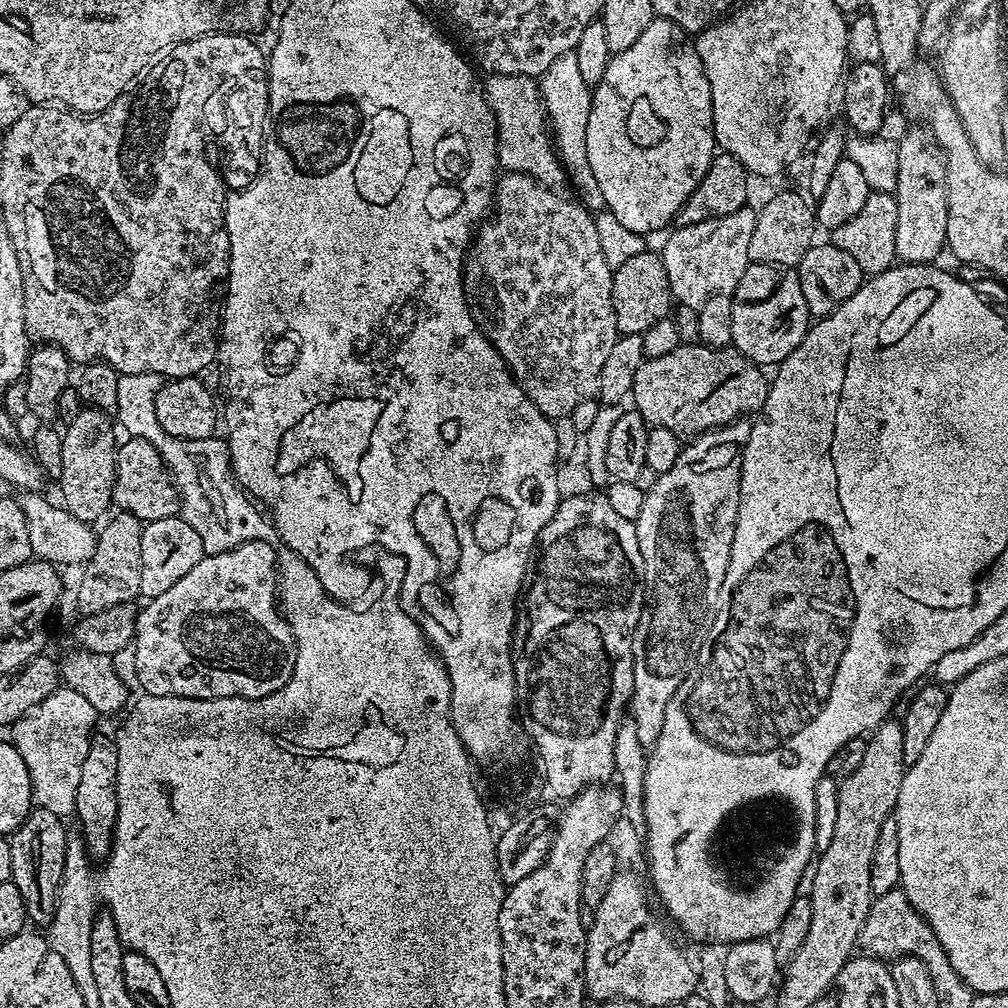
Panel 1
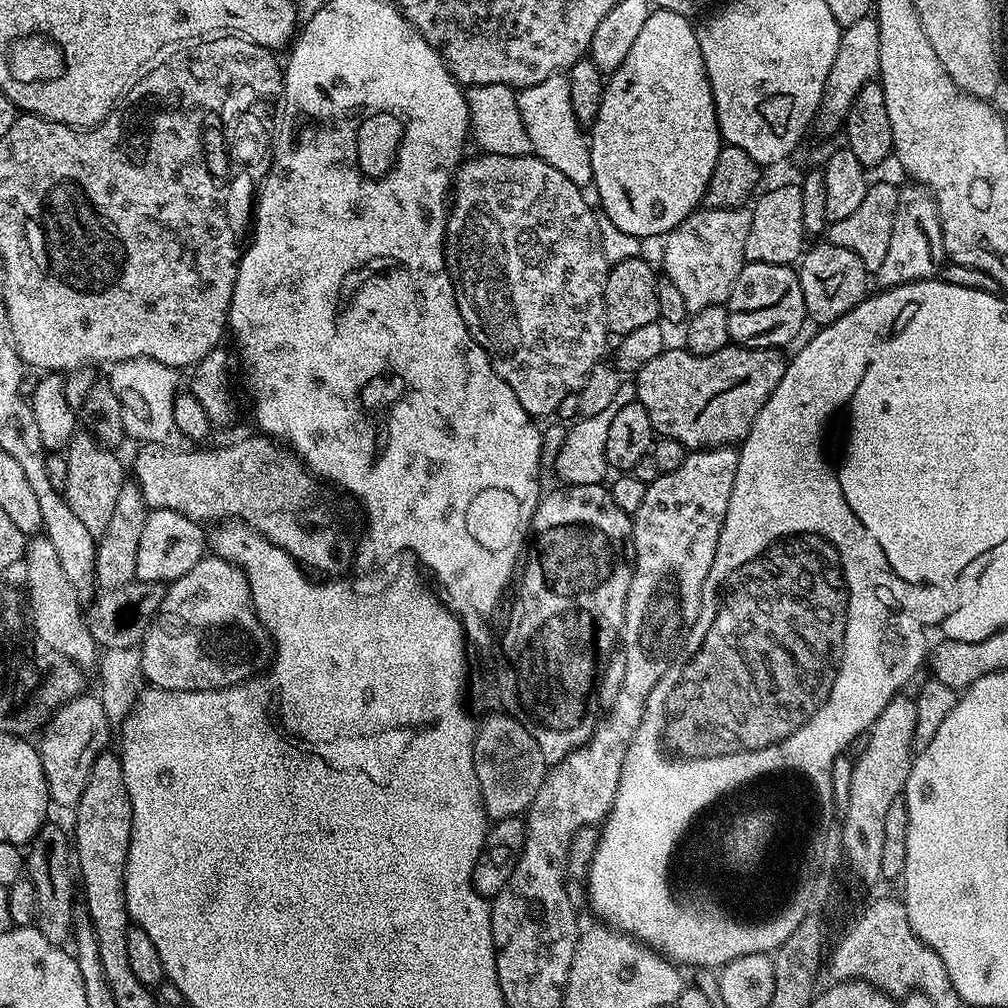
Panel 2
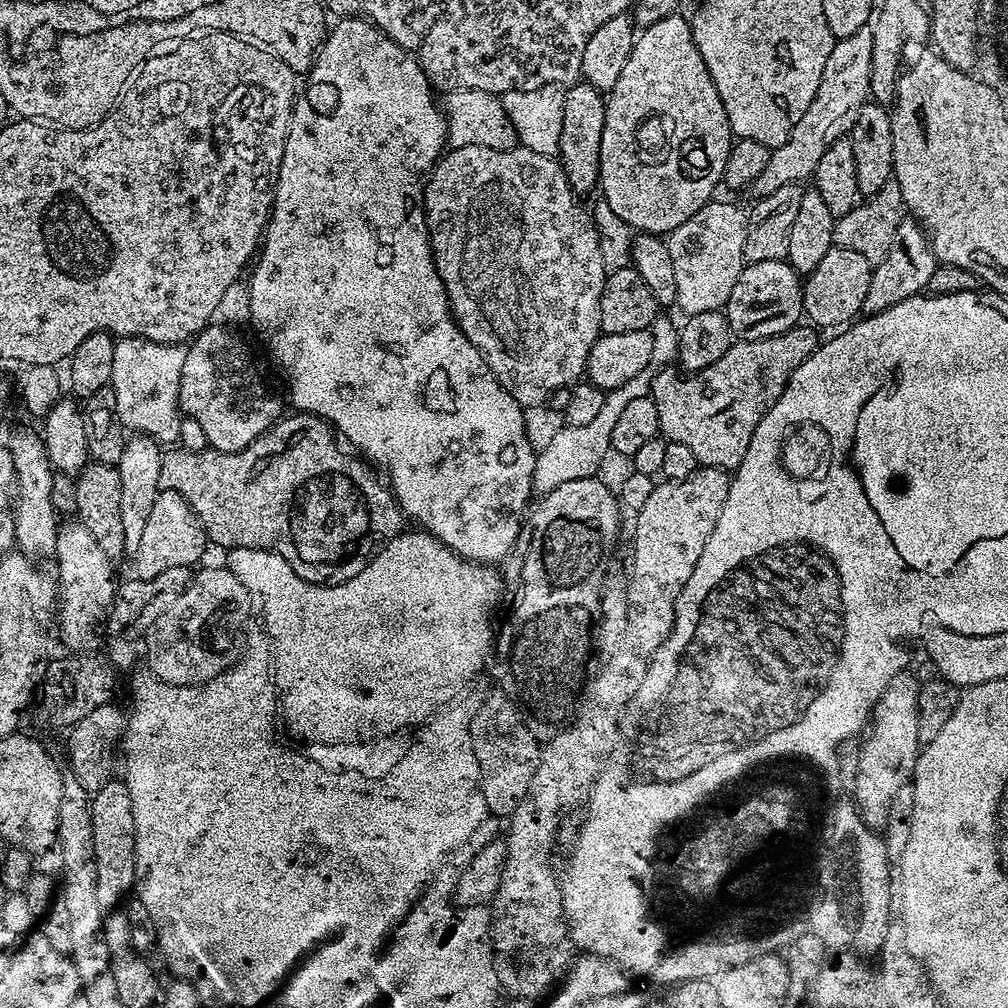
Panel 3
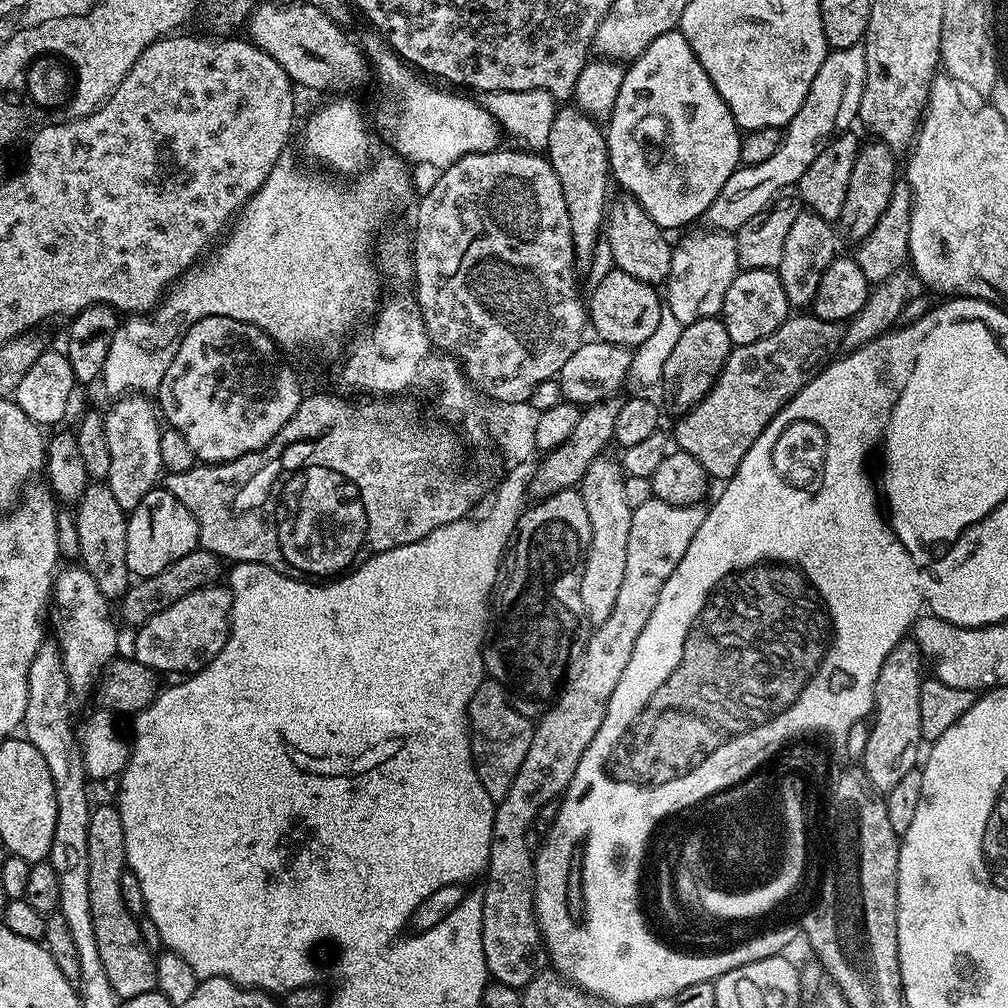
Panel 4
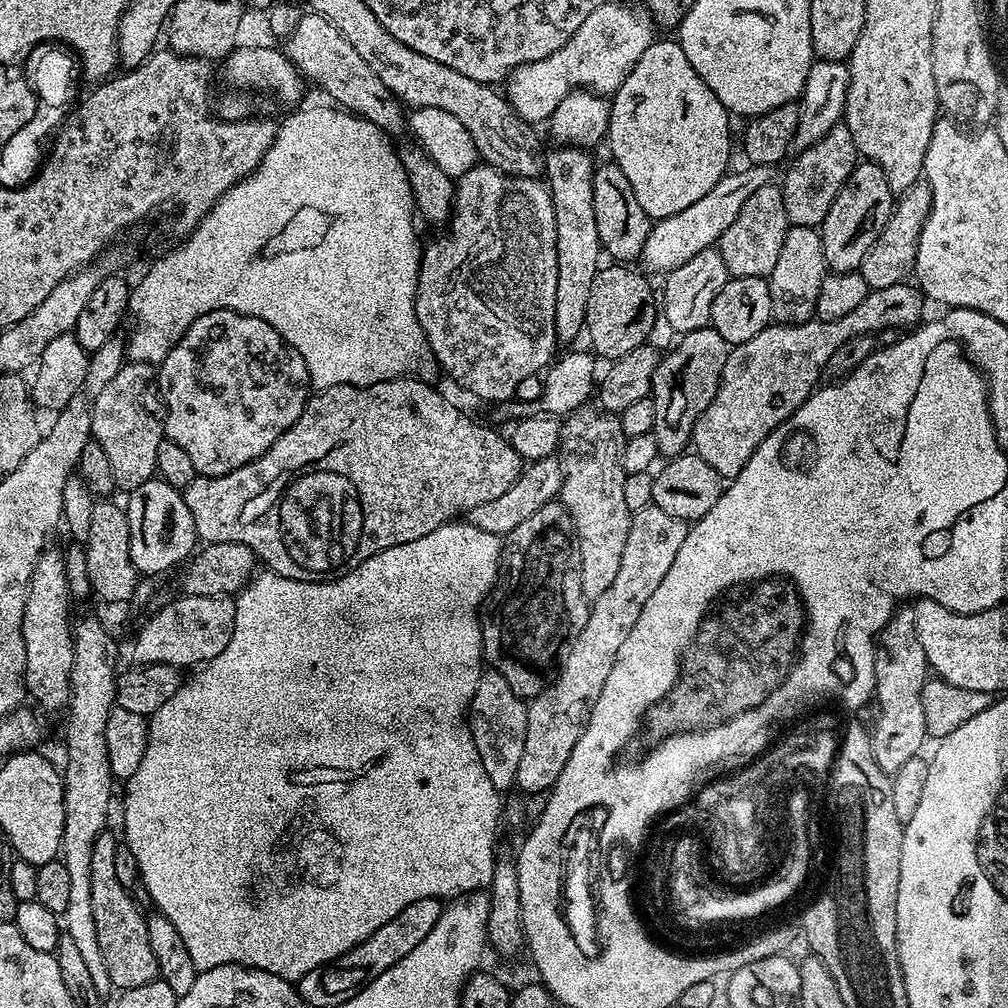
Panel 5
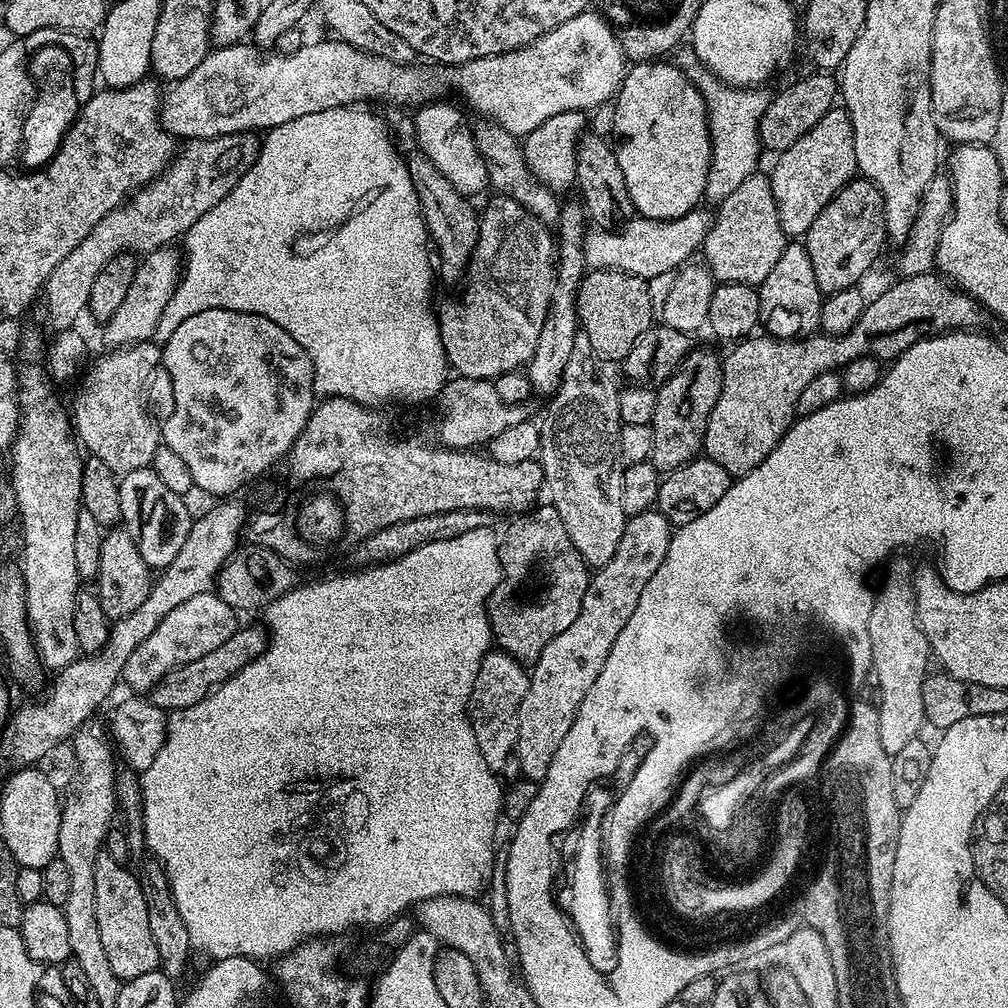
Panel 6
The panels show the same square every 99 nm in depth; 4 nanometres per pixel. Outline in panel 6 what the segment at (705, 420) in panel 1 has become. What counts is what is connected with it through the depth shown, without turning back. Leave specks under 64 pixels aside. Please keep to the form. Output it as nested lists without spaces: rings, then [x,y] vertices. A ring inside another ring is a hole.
[[[923,272],[917,276],[906,276],[897,279],[897,284],[892,284],[881,296],[876,296],[867,301],[862,310],[862,318],[850,326],[844,336],[825,336],[813,334],[795,340],[777,340],[767,334],[749,335],[739,341],[736,348],[727,357],[723,357],[724,377],[722,390],[718,394],[718,402],[714,402],[714,410],[710,410],[706,422],[704,435],[703,455],[709,460],[718,462],[722,470],[726,470],[733,478],[745,476],[754,470],[778,446],[780,439],[788,432],[793,420],[798,416],[798,398],[818,374],[826,374],[844,369],[854,358],[875,356],[881,362],[891,362],[900,356],[910,346],[919,340],[927,340],[930,336],[942,336],[946,332],[962,332],[976,330],[981,327],[985,309],[978,301],[967,292],[957,288],[943,275]]]

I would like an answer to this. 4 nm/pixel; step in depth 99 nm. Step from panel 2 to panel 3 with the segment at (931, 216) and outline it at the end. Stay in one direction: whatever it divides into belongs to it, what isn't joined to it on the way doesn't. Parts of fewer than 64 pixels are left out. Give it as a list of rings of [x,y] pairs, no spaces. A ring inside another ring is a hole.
[[[911,218],[901,220],[898,230],[894,230],[890,250],[886,250],[886,258],[879,260],[873,267],[870,290],[866,290],[864,312],[881,312],[906,298],[921,295],[927,289],[924,287],[931,282],[936,268],[938,269],[938,261],[928,233]]]

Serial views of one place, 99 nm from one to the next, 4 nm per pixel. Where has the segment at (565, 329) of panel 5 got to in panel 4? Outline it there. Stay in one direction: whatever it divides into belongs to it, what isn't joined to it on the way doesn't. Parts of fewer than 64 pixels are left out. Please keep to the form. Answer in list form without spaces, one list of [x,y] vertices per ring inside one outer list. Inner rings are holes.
[[[575,106],[557,107],[553,125],[550,128],[549,142],[546,147],[548,161],[552,164],[558,182],[562,182],[562,198],[566,198],[566,210],[570,214],[570,234],[576,259],[581,265],[588,264],[596,252],[596,239],[601,239],[602,229],[606,224],[606,209],[610,203],[610,169],[608,166],[608,138],[605,129],[593,120],[587,112]]]

